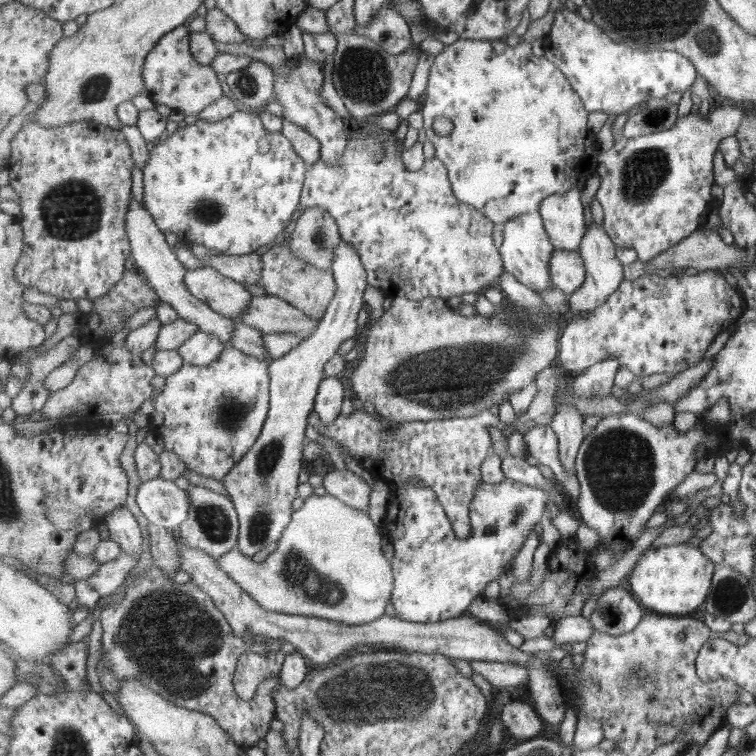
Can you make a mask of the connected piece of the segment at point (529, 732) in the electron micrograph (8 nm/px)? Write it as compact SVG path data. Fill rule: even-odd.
M513 700L501 712L505 729L521 742L531 741L543 730L543 720L533 704L523 700Z

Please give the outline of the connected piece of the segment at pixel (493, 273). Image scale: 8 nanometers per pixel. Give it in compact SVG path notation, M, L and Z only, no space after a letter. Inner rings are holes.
M353 127L352 135L348 139L348 145L344 152L343 158L340 158L339 164L329 164L326 161L319 159L315 164L311 164L307 169L306 182L302 190L302 206L304 210L309 207L322 206L326 208L331 215L338 221L342 239L345 239L347 244L353 244L355 250L359 254L359 258L363 262L363 266L367 269L367 284L368 286L379 286L381 292L386 297L390 298L407 298L409 300L424 300L430 297L438 297L445 300L450 300L452 297L463 296L463 294L482 294L489 288L498 287L502 278L504 261L500 248L493 244L493 232L495 232L495 224L491 218L487 218L479 209L476 209L470 204L464 203L455 196L452 182L448 173L447 165L439 158L431 158L421 171L409 172L406 169L402 159L403 145L397 145L397 138L393 137L394 131L391 131L391 136L387 141L381 143L379 139L375 139L375 134L379 132L361 132L360 129Z

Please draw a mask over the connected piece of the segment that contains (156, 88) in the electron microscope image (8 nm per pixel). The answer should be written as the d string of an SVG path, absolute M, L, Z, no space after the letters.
M187 26L176 28L166 34L146 57L144 79L149 98L157 104L164 104L170 109L185 115L198 116L207 107L224 97L223 86L217 78L212 65L201 64L189 50L191 30Z

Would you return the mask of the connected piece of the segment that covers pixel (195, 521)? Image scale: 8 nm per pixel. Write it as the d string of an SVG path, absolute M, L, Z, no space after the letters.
M190 485L187 491L190 493L193 507L188 519L180 528L183 536L181 544L206 550L216 559L238 548L240 518L232 499L205 486Z

